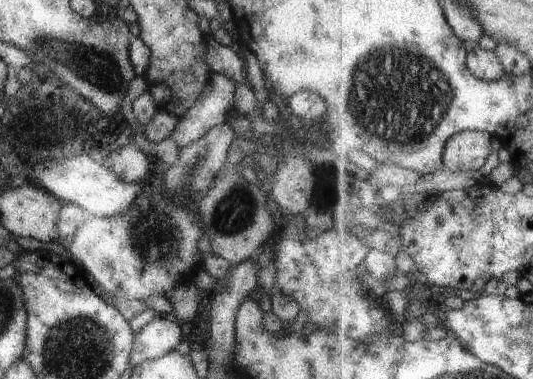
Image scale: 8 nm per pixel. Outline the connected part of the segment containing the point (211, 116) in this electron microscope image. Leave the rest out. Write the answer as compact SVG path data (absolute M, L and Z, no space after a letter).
M211 72L209 82L196 102L177 120L170 137L178 148L198 140L210 127L224 122L236 88L223 73Z

